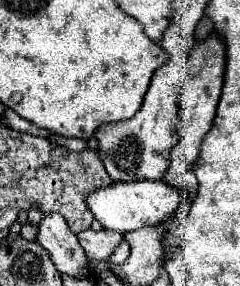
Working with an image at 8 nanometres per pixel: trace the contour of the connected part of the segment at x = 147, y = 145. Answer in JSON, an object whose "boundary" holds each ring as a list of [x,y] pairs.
{"boundary":[[[188,58],[178,68],[176,66],[170,68],[168,76],[158,76],[158,80],[154,80],[156,90],[152,94],[150,94],[150,86],[148,86],[148,92],[144,96],[144,102],[142,102],[140,110],[130,120],[116,122],[116,124],[106,124],[98,130],[98,134],[96,134],[98,144],[100,144],[98,154],[100,154],[100,158],[106,166],[106,172],[110,174],[110,178],[114,182],[162,180],[164,178],[164,170],[168,170],[168,154],[170,154],[172,146],[178,142],[178,132],[176,132],[176,126],[178,126],[178,98],[180,98],[180,90],[184,86],[186,74],[188,74]]]}

